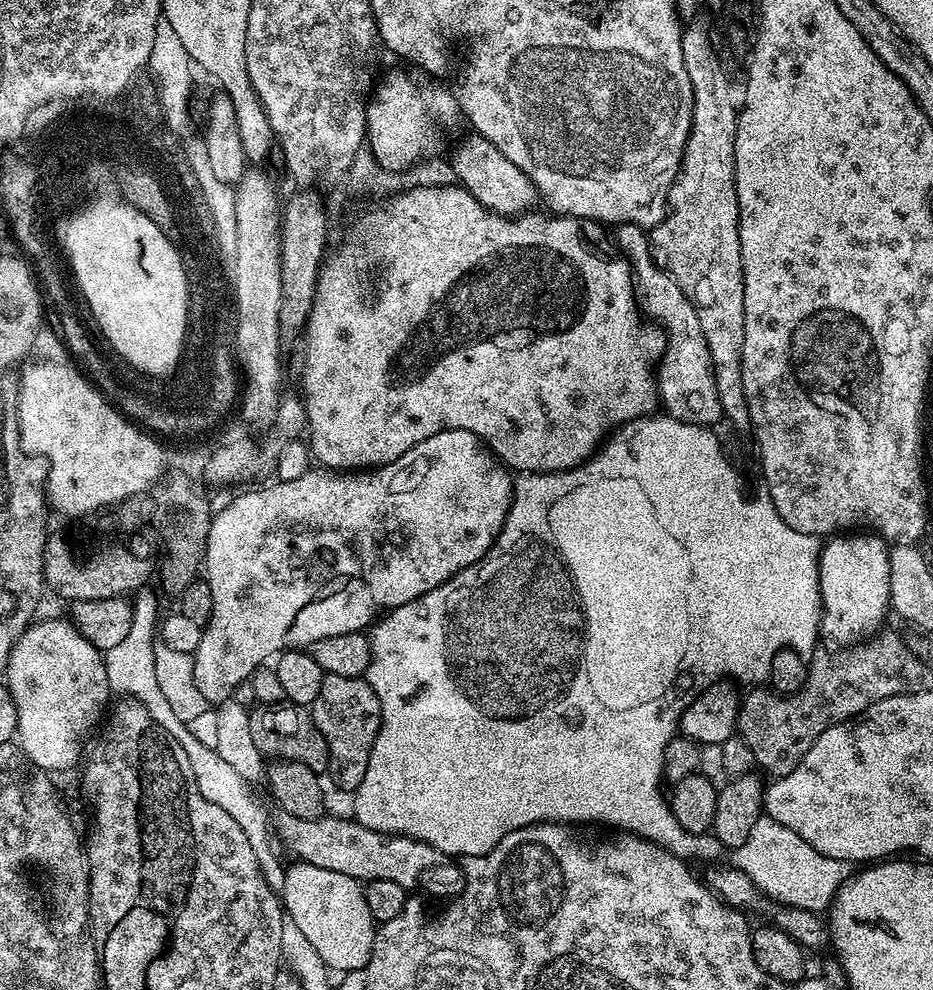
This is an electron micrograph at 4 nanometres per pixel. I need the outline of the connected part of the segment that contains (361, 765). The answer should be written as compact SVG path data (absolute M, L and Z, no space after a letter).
M325 675L318 698L310 705L310 715L316 729L328 743L327 775L340 788L354 790L366 774L370 750L380 733L380 703L378 694L368 685L367 679Z

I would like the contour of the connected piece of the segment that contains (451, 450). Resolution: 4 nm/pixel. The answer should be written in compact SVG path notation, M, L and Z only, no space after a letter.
M446 430L442 434L434 434L434 438L426 438L426 442L418 442L418 446L414 446L410 450L406 450L406 454L402 454L402 458L398 458L394 462L384 464L380 468L371 470L329 470L323 466L313 467L311 470L302 474L300 478L295 478L293 481L273 482L269 488L256 488L253 492L244 492L241 496L236 496L224 509L217 511L212 518L210 526L210 534L206 542L206 550L204 551L204 562L202 565L203 575L206 577L210 586L210 594L212 595L212 613L207 624L203 625L201 641L191 654L193 660L193 684L198 688L198 693L207 701L209 705L219 706L226 700L233 699L236 695L236 688L239 684L245 683L251 677L252 673L257 668L265 663L264 660L268 655L287 652L289 650L304 650L314 642L318 642L322 638L331 638L334 635L350 634L351 632L363 633L381 614L391 612L393 608L402 606L406 602L414 602L414 598L418 598L422 594L426 594L430 590L434 590L438 586L442 586L454 574L458 574L464 568L468 568L471 564L476 564L482 557L492 549L492 543L496 541L496 535L502 530L502 526L506 522L506 514L509 508L512 507L512 485L513 477L510 475L509 469L489 449L486 447L480 437L475 436L470 430Z

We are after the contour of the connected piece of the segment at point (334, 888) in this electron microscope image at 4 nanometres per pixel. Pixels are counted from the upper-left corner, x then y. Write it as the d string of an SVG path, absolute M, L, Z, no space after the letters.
M295 861L283 871L280 899L289 923L302 931L302 936L318 952L329 971L347 974L364 968L373 950L376 922L366 904L359 881L334 870Z

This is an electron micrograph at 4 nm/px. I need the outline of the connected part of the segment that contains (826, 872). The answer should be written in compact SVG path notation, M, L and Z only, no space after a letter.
M767 818L754 822L746 842L735 849L734 856L735 867L745 872L746 878L750 878L769 900L780 906L817 914L827 913L836 891L854 874L853 861L826 858L826 854L818 854L818 850L797 840L794 830L786 830L786 826Z

